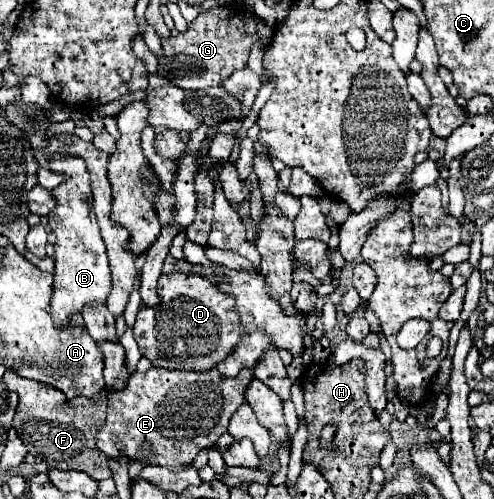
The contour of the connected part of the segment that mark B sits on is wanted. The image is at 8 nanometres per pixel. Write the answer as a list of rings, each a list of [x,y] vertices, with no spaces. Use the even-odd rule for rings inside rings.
[[[53,154],[49,160],[51,172],[67,176],[67,180],[51,190],[57,206],[47,216],[49,226],[55,234],[55,274],[53,274],[53,296],[51,316],[55,322],[65,322],[71,314],[81,312],[89,300],[105,302],[111,290],[111,270],[105,254],[105,244],[99,234],[97,218],[93,212],[93,194],[89,192],[89,172],[85,162],[77,156]],[[67,184],[67,186],[65,186]]]

